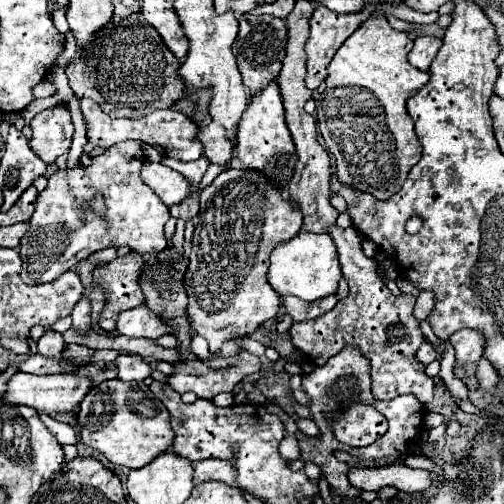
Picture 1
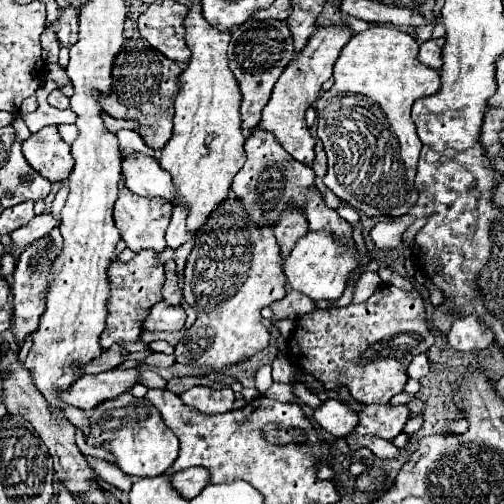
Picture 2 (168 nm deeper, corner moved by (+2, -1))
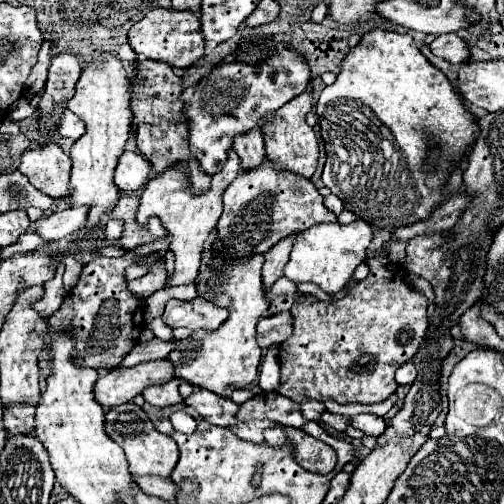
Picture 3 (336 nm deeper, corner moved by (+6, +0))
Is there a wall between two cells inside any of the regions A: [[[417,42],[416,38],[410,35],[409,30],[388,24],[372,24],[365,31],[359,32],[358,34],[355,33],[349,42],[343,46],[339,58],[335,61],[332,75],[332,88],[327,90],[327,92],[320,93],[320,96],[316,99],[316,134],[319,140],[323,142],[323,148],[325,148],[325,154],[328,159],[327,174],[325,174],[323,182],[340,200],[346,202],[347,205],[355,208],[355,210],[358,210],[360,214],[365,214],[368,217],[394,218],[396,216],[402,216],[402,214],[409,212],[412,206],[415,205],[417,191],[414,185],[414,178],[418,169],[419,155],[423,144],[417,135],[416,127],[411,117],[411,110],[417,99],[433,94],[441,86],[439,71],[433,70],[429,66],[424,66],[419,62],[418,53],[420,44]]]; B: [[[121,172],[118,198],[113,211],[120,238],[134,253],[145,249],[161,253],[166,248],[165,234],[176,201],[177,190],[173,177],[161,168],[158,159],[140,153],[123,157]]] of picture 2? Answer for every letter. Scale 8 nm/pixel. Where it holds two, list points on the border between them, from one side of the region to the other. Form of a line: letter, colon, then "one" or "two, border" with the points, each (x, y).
A: one
B: two, border (122, 175), (124, 176), (124, 183), (134, 193), (143, 196), (164, 197), (173, 203)

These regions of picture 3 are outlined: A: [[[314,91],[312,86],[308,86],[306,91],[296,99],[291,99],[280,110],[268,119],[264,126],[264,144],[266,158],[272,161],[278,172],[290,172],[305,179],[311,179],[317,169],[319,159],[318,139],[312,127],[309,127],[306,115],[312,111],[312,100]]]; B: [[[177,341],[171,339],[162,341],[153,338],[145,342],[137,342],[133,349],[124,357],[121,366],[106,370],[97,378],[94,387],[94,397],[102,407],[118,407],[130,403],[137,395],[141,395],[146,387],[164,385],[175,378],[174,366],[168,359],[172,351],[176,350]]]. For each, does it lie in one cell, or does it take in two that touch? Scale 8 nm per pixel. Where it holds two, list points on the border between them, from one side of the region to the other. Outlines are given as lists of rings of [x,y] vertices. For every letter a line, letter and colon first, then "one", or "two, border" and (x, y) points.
A: one
B: two, border (167, 358), (138, 362), (128, 367), (119, 366)

